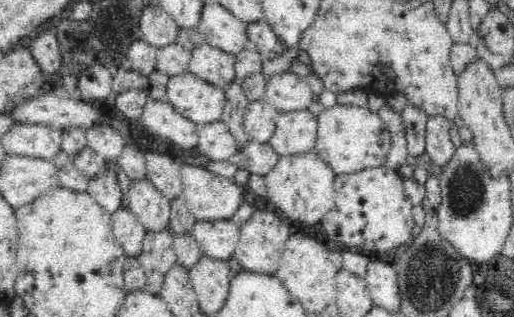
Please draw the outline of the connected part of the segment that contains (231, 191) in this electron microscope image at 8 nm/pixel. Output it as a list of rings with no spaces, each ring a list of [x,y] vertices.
[[[184,164],[181,167],[180,182],[180,196],[197,221],[230,220],[243,203],[242,190],[232,178],[205,170],[200,165]]]

